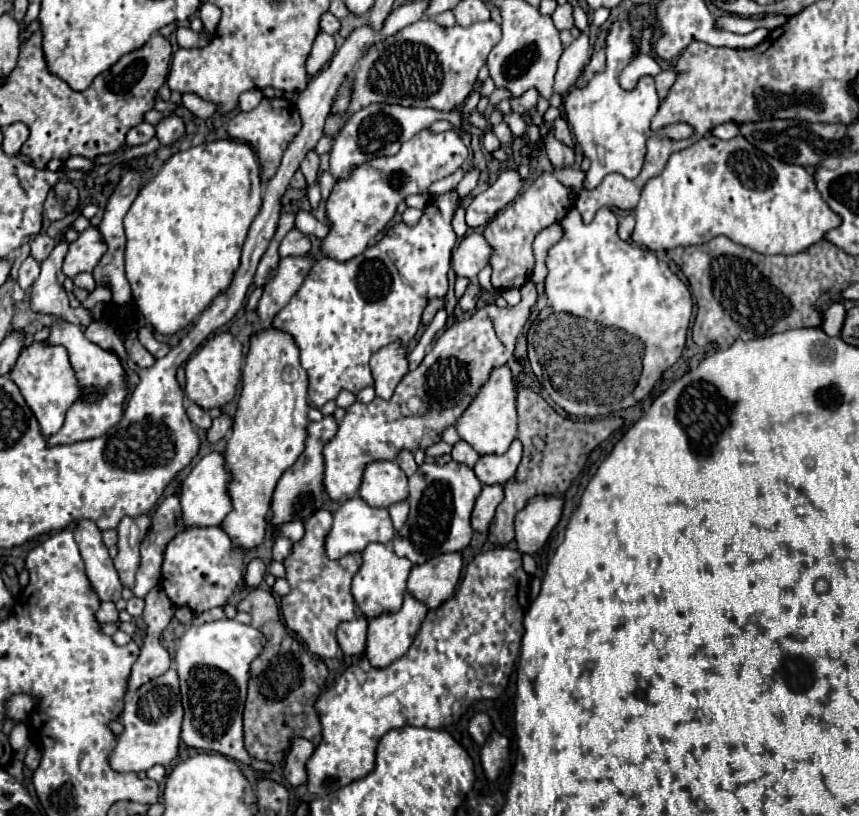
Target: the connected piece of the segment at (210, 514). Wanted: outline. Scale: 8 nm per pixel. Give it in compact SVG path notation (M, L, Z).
M210 453L200 459L200 463L188 473L180 485L180 505L182 505L182 523L184 527L214 527L224 521L232 511L226 485L230 481L228 471L224 469L224 457L220 453Z

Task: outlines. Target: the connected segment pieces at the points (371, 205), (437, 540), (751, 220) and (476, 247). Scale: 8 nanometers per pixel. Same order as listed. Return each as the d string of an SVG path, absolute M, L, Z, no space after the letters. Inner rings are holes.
M430 129L420 131L410 141L402 145L396 155L376 157L366 161L350 171L348 179L338 179L328 201L326 215L330 221L330 233L322 241L320 255L346 261L354 259L366 251L378 233L384 231L388 221L394 217L398 203L408 195L422 195L430 191L430 185L452 175L468 157L468 147L462 143L456 131L432 133ZM368 219L376 219L374 225L368 225Z
M422 463L410 477L410 515L406 525L396 531L392 547L396 555L408 557L412 563L424 563L436 555L462 551L472 539L470 515L474 501L482 491L482 483L464 463Z
M742 135L730 141L704 137L692 147L672 153L664 171L644 185L634 215L636 227L632 241L652 251L670 251L682 245L702 245L718 235L726 235L734 243L746 245L764 255L796 255L820 241L826 231L840 225L840 217L820 197L812 175L808 175L804 167L782 163L764 151L758 151Z
M468 233L452 253L452 269L458 277L474 279L490 261L490 245L480 233Z

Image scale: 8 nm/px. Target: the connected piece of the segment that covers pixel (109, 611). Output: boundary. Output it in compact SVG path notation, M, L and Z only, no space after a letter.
M100 603L100 609L96 611L98 623L116 623L118 621L118 609L114 603Z

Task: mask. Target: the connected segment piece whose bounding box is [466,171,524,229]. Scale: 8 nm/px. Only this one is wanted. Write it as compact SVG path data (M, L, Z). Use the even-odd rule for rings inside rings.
M518 171L500 173L496 183L492 183L484 193L476 195L472 199L472 203L468 205L468 209L466 209L468 227L474 229L474 227L484 227L486 223L490 223L490 219L494 219L494 215L498 211L502 211L506 205L510 205L514 201L514 197L518 195L522 185L524 183L522 183Z

